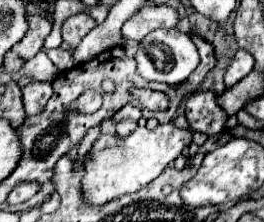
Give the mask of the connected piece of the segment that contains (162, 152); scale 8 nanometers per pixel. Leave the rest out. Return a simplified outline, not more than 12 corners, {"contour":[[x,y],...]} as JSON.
{"contour":[[172,123],[100,135],[82,199],[104,205],[154,181],[192,143]]}

